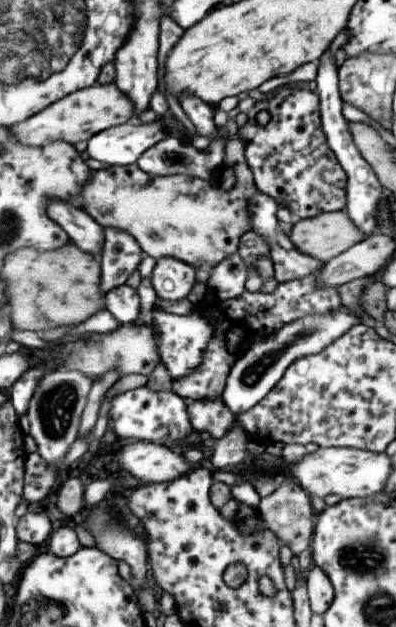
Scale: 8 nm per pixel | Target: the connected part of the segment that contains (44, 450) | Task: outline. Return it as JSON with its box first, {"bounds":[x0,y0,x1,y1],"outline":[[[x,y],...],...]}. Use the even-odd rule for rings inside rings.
{"bounds":[27,367,92,466],"outline":[[[64,367],[46,371],[31,396],[27,415],[29,434],[36,441],[38,454],[50,465],[56,466],[65,459],[70,445],[77,439],[81,414],[87,403],[92,381],[80,371],[69,371]]]}

